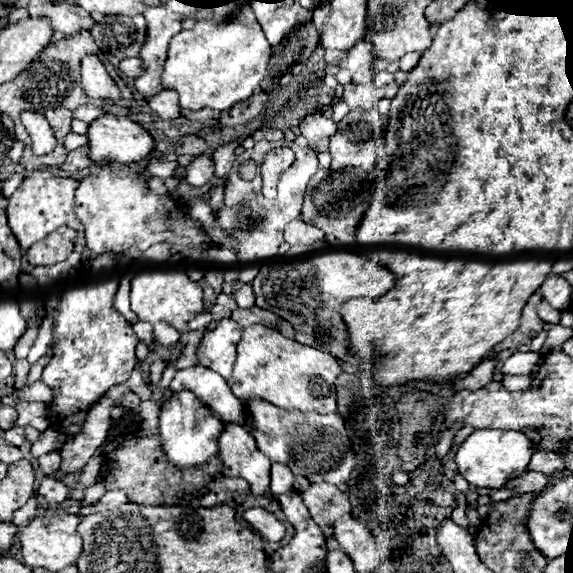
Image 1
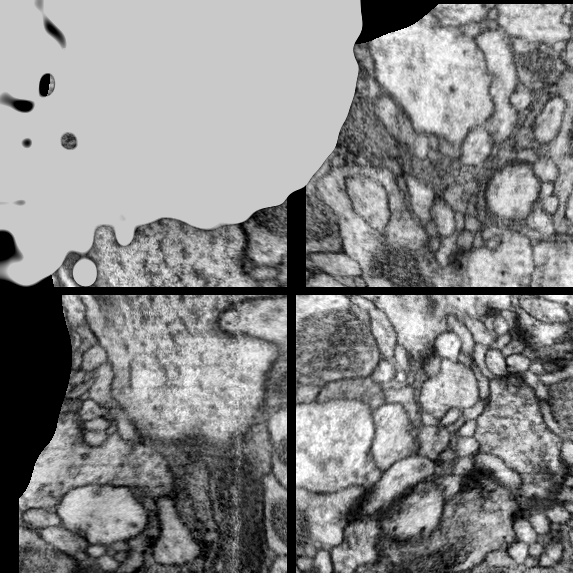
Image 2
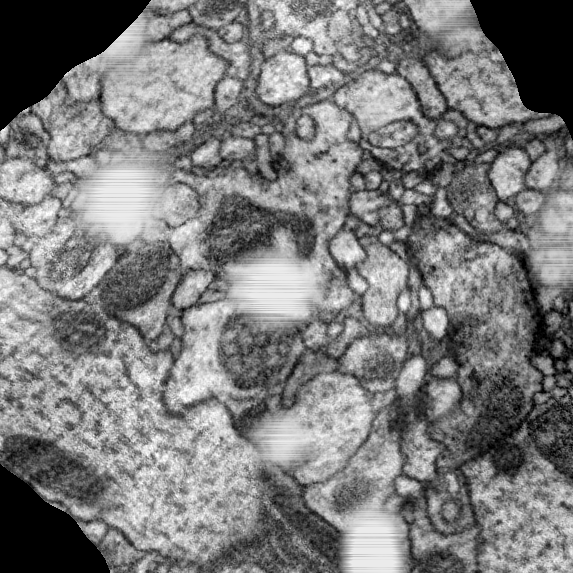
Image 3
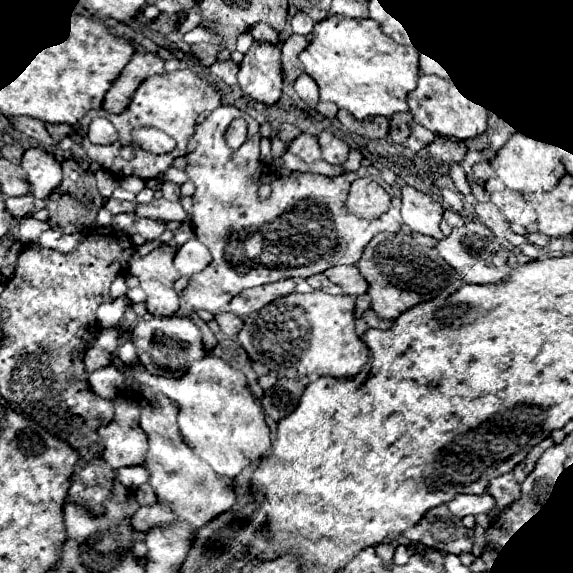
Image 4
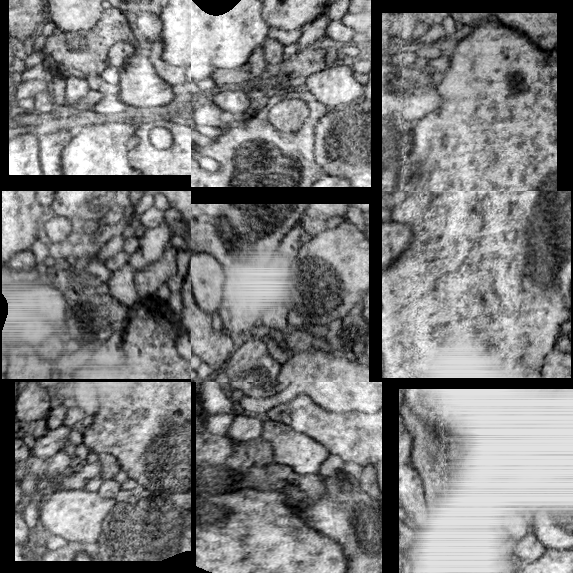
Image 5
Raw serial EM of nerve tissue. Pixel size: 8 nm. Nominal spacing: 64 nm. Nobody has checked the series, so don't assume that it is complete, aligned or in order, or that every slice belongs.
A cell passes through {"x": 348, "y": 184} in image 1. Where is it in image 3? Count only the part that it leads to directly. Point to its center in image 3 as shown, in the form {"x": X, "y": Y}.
{"x": 141, "y": 287}

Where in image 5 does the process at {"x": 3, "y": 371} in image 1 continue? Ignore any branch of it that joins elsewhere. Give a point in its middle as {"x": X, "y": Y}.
{"x": 51, "y": 350}

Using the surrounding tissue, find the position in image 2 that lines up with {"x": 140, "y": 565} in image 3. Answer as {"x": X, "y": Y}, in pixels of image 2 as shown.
{"x": 97, "y": 409}

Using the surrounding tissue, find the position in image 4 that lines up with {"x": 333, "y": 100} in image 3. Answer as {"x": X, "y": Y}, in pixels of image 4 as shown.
{"x": 217, "y": 102}

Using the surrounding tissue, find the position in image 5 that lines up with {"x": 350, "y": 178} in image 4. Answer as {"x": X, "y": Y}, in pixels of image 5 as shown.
{"x": 265, "y": 113}

